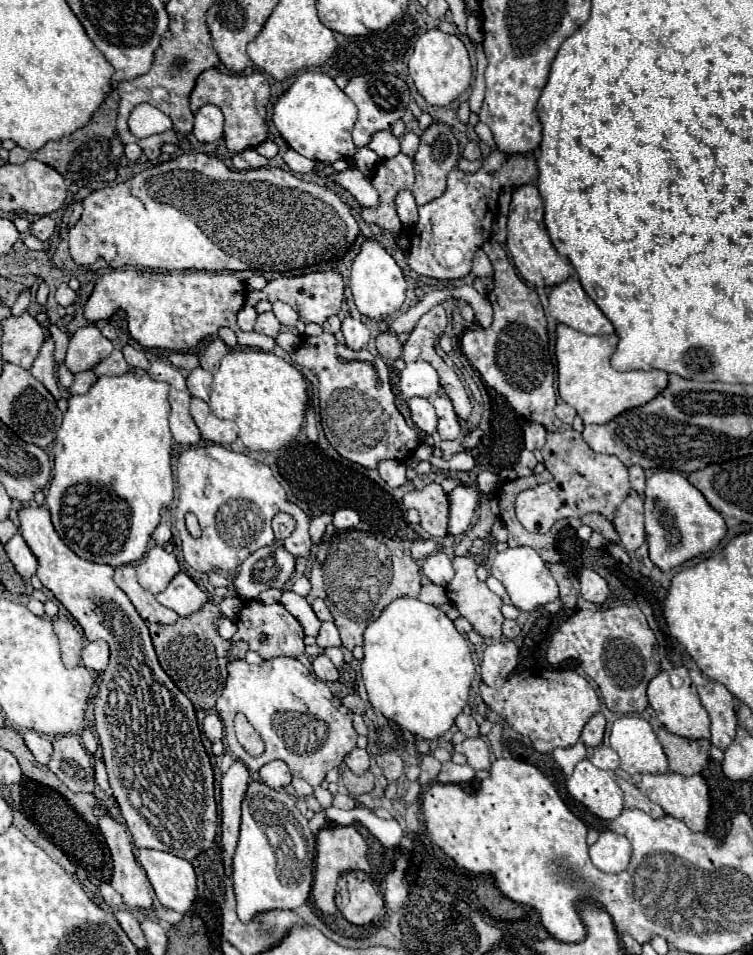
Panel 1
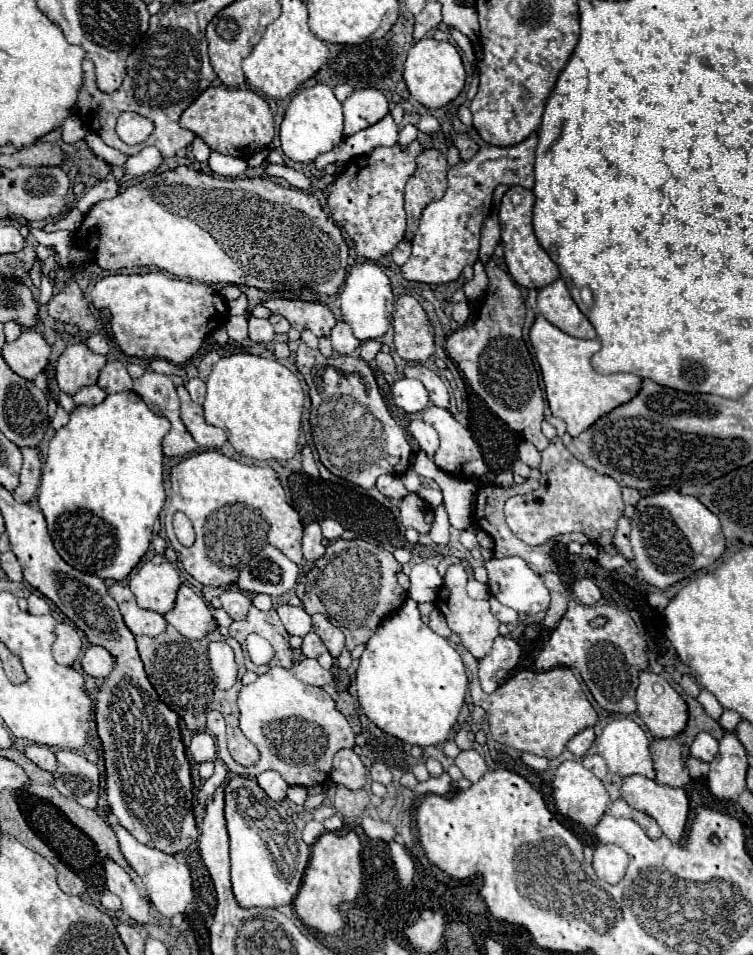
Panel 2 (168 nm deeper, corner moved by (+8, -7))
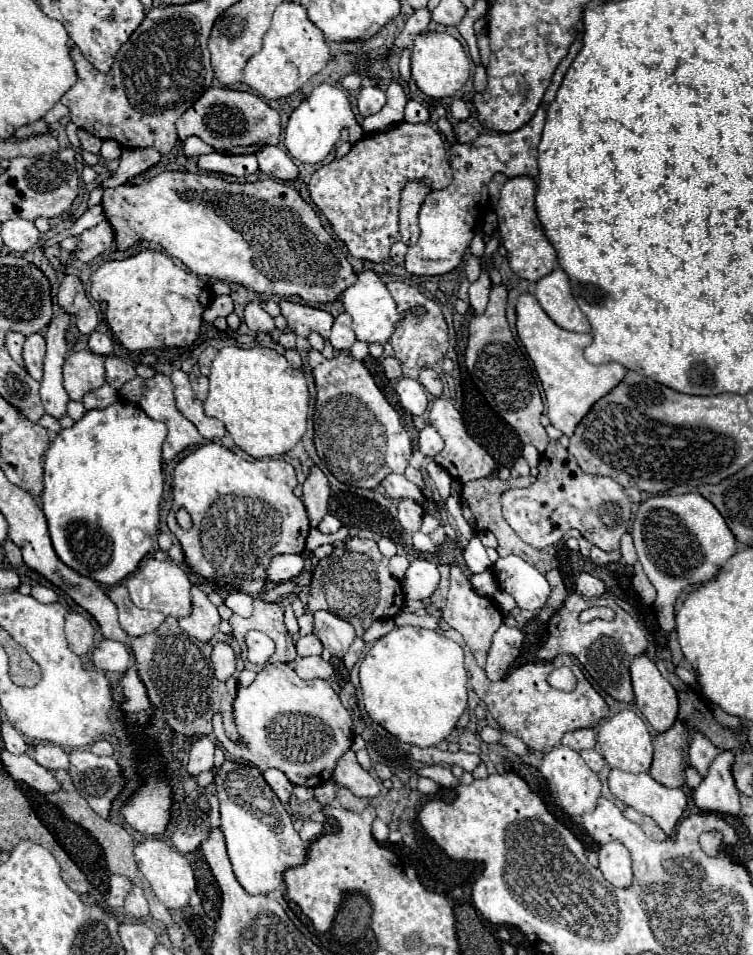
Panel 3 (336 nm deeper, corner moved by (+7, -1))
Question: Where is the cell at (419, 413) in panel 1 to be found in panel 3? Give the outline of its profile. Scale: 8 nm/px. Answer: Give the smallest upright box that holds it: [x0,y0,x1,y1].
[419,426,443,458]

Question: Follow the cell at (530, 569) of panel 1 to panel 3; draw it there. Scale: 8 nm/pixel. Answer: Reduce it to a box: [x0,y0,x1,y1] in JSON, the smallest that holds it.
[493,554,549,610]

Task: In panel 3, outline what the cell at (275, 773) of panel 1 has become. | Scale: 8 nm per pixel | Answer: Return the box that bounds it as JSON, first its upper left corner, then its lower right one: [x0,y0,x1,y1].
[263,768,293,804]

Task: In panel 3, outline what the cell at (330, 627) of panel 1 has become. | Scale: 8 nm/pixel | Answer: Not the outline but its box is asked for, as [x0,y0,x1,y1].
[295,634,323,656]

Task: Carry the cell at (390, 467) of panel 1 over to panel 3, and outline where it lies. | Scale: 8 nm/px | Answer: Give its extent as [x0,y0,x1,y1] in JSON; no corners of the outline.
[383,474,423,504]

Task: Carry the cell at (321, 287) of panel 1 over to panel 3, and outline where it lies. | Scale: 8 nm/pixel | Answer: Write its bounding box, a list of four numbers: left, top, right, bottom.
[279,300,333,338]

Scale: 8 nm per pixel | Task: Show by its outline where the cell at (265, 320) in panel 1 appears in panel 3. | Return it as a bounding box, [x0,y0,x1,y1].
[243,302,275,332]

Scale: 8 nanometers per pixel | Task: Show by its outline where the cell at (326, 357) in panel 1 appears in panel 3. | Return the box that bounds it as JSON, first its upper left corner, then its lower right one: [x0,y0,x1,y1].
[309,352,411,490]

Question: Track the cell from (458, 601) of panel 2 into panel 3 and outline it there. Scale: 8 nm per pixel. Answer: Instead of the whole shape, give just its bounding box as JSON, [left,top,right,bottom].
[443,568,503,666]

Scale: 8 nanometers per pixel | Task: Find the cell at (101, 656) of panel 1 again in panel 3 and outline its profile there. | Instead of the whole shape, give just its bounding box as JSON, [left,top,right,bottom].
[91,640,131,674]

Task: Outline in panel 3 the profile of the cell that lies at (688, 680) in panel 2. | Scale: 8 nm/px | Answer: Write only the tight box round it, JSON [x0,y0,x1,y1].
[633,494,735,634]

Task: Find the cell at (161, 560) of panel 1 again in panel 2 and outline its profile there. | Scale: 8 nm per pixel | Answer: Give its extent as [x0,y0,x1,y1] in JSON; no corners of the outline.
[128,560,180,614]

